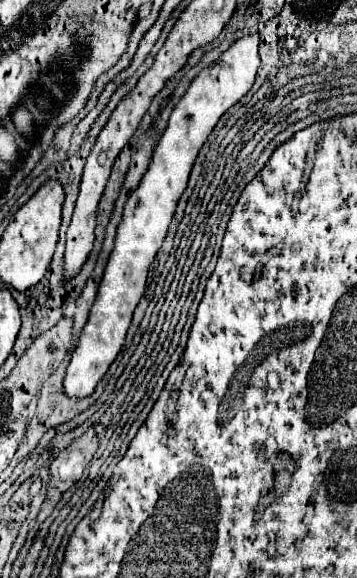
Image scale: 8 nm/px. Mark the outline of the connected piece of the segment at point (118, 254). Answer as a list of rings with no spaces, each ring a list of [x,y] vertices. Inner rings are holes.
[[[257,34],[237,40],[233,46],[229,46],[227,52],[223,52],[217,64],[205,68],[191,82],[189,90],[173,108],[167,128],[153,150],[153,158],[147,172],[143,174],[139,186],[131,192],[131,196],[125,202],[123,220],[117,226],[115,248],[105,266],[97,298],[89,312],[89,320],[79,336],[79,344],[73,350],[71,362],[67,366],[67,374],[63,380],[63,390],[67,396],[71,398],[91,396],[97,382],[105,376],[115,356],[123,348],[133,310],[145,292],[149,264],[153,262],[157,250],[161,248],[161,242],[167,234],[167,226],[173,220],[177,202],[187,188],[189,172],[199,154],[199,148],[203,146],[203,142],[207,140],[223,112],[227,112],[235,102],[239,102],[253,86],[257,68],[261,64],[257,46],[259,46]]]

